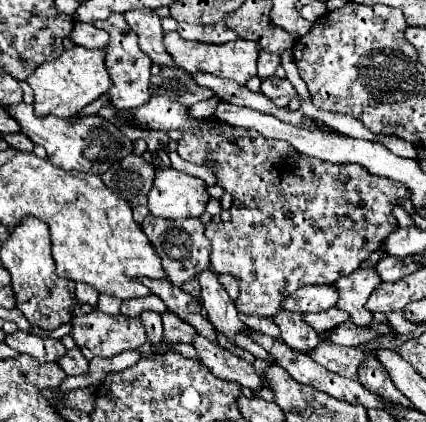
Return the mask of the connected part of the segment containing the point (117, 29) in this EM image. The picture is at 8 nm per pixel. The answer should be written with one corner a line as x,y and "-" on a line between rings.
110,16
106,22
96,22
96,28
104,28
110,34
110,42
104,48
106,50
106,70
112,80
110,96
112,96
112,106
116,110
126,110
126,108
136,108
148,102
150,98
150,68
152,60
140,52
140,46
136,44
136,32
128,30
128,24
122,16

